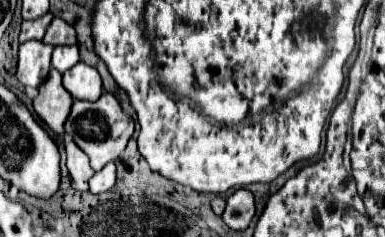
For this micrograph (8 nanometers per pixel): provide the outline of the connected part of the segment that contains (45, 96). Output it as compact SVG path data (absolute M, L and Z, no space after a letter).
M50 69L50 75L38 91L40 93L34 99L34 111L54 133L62 135L68 111L74 103L74 97L62 87L62 75L56 69Z

